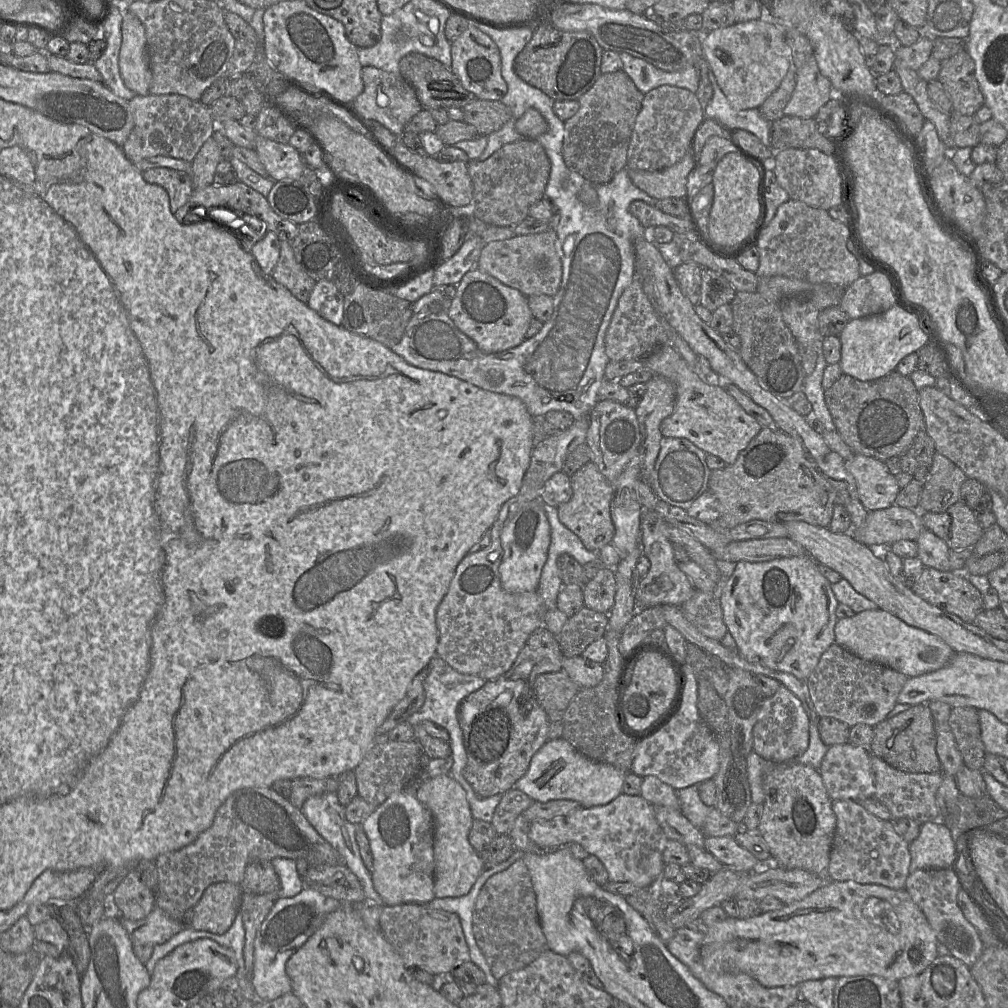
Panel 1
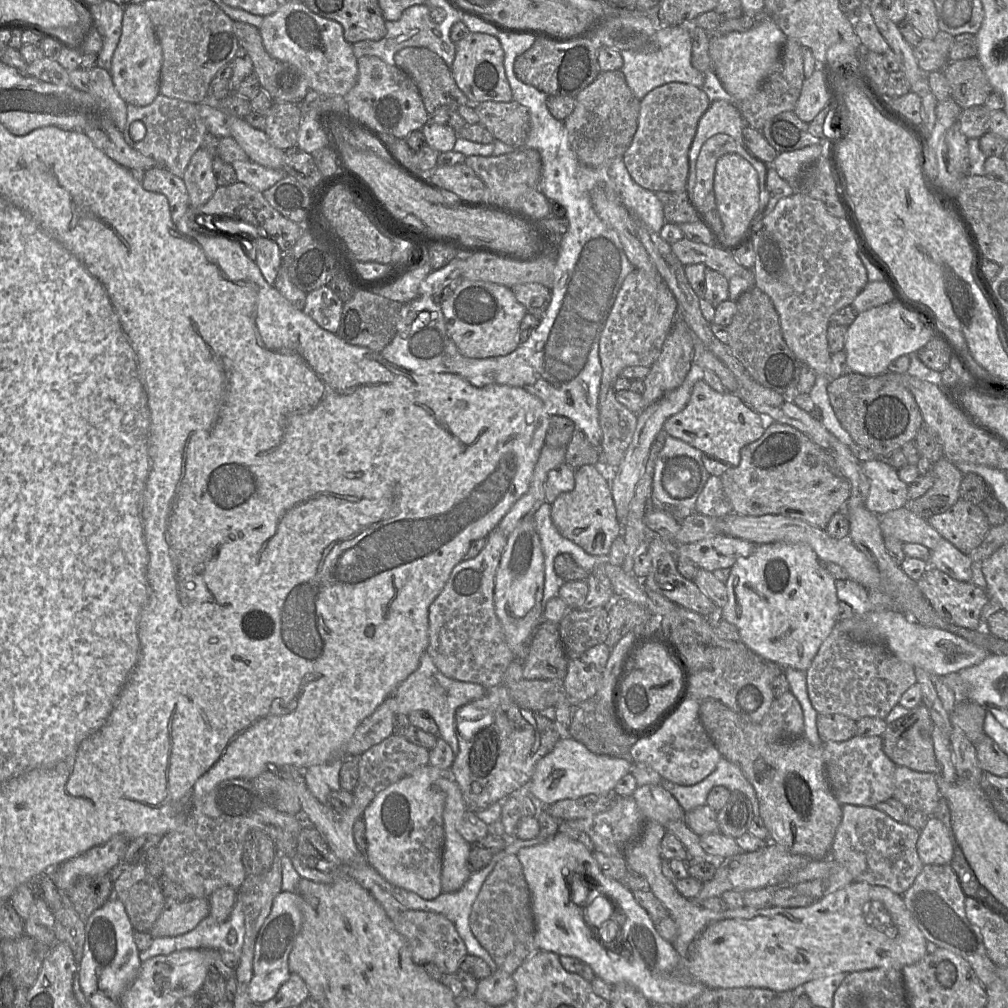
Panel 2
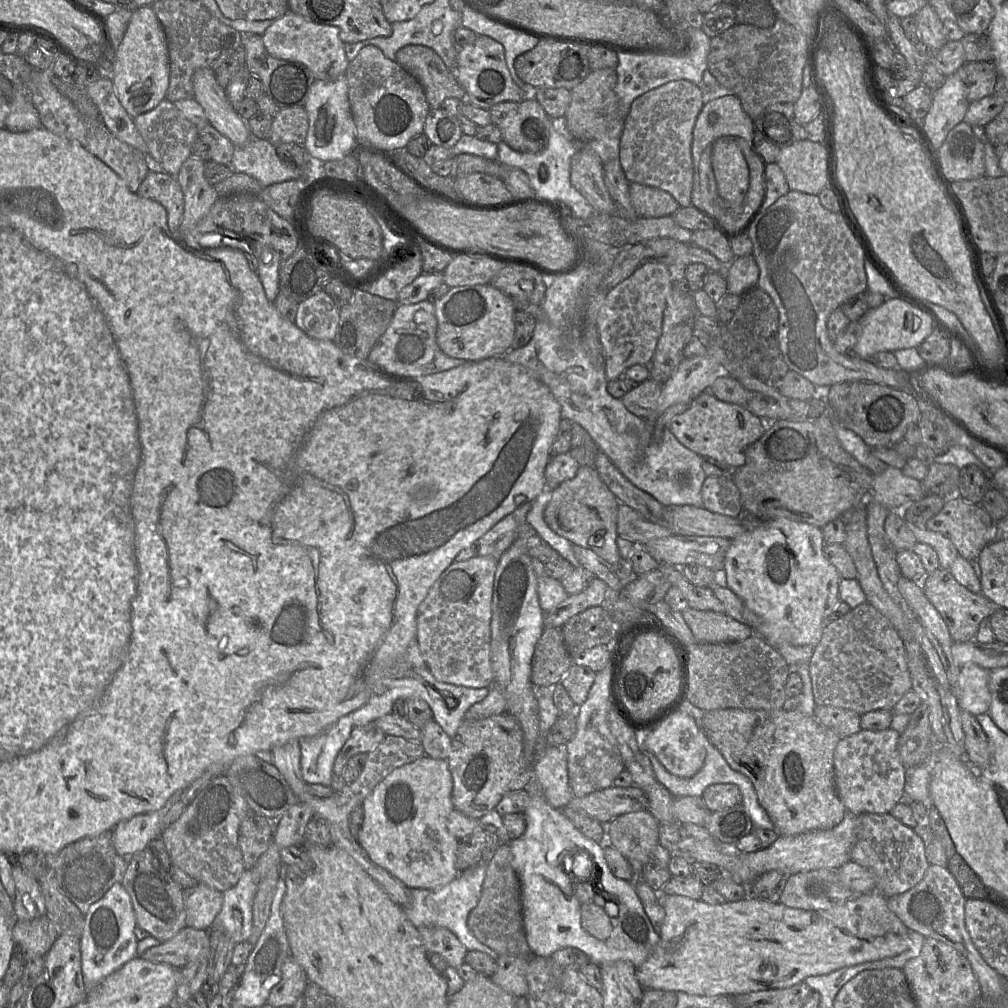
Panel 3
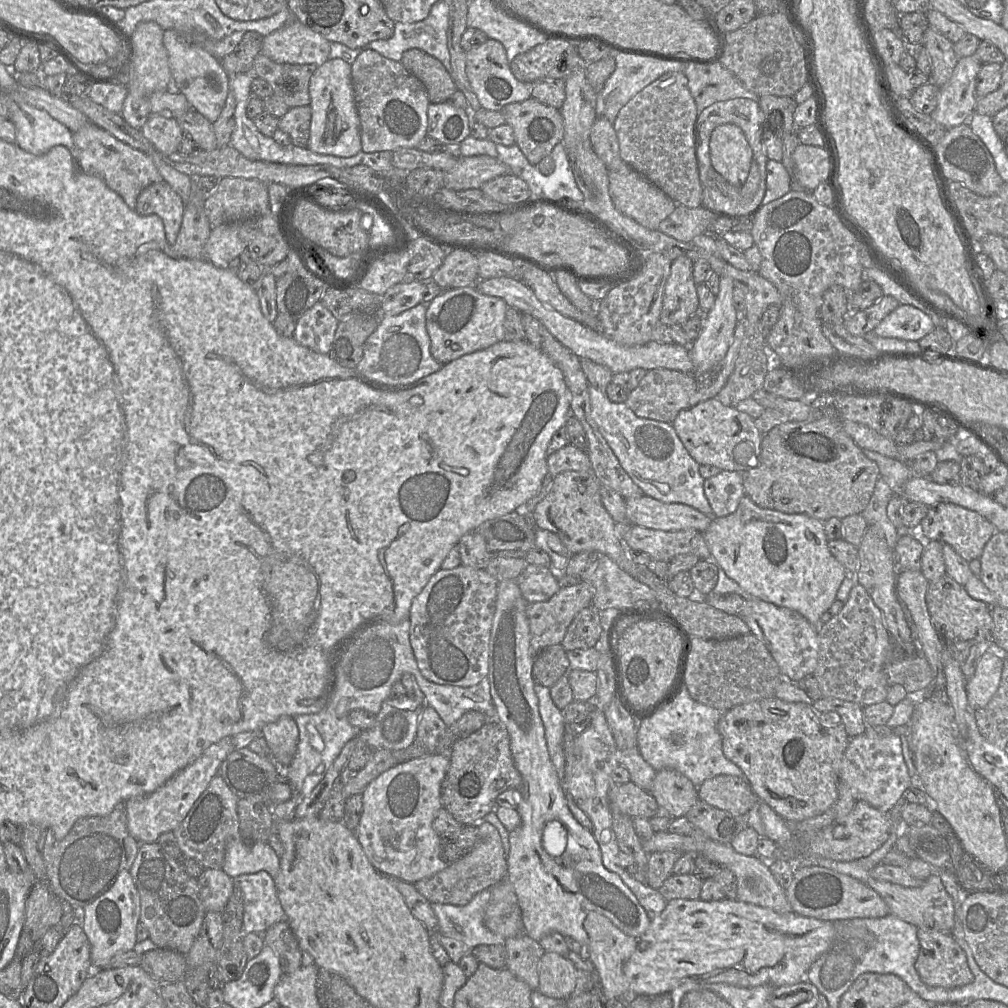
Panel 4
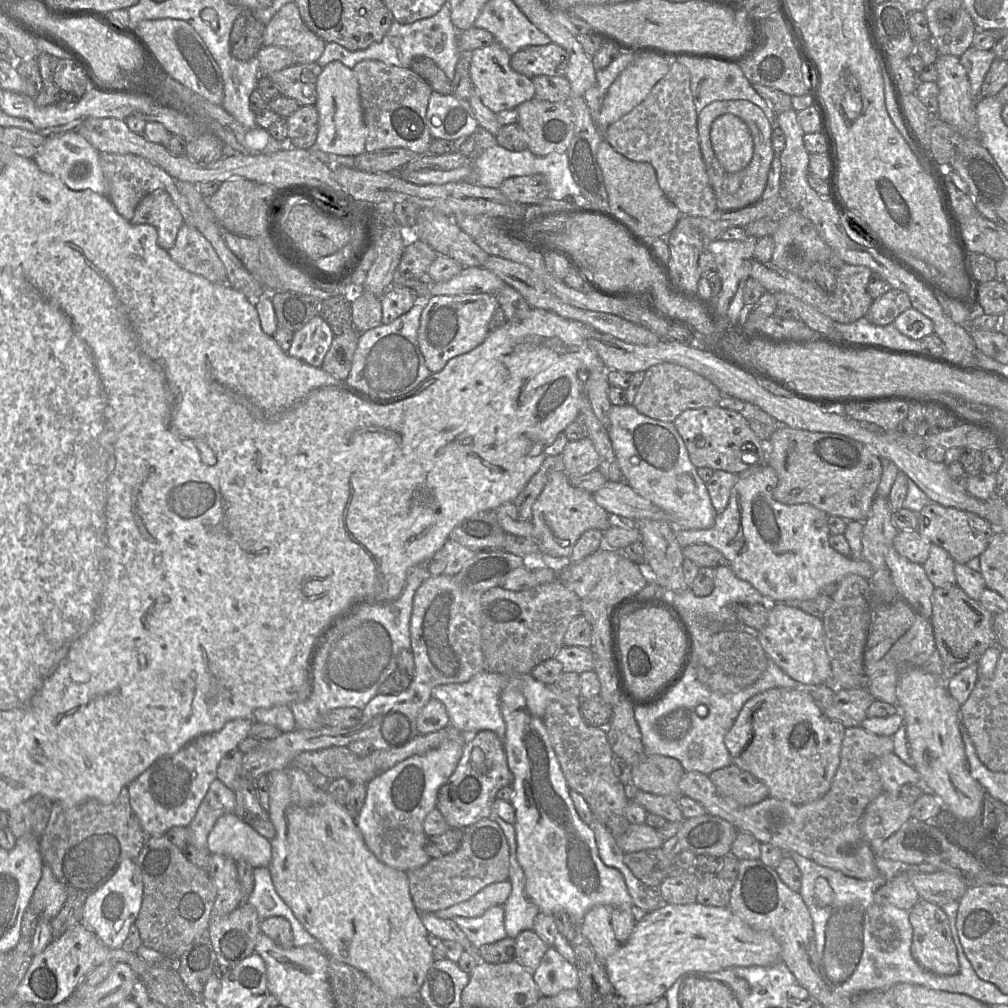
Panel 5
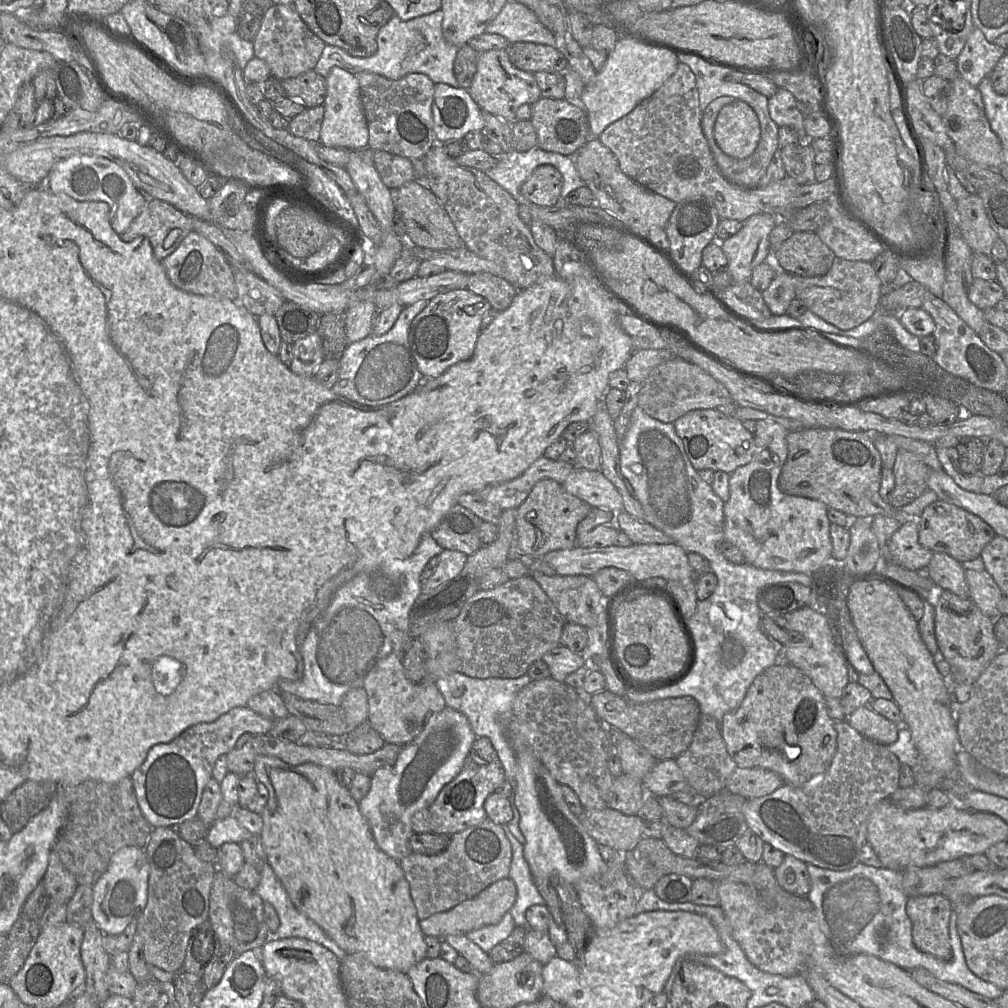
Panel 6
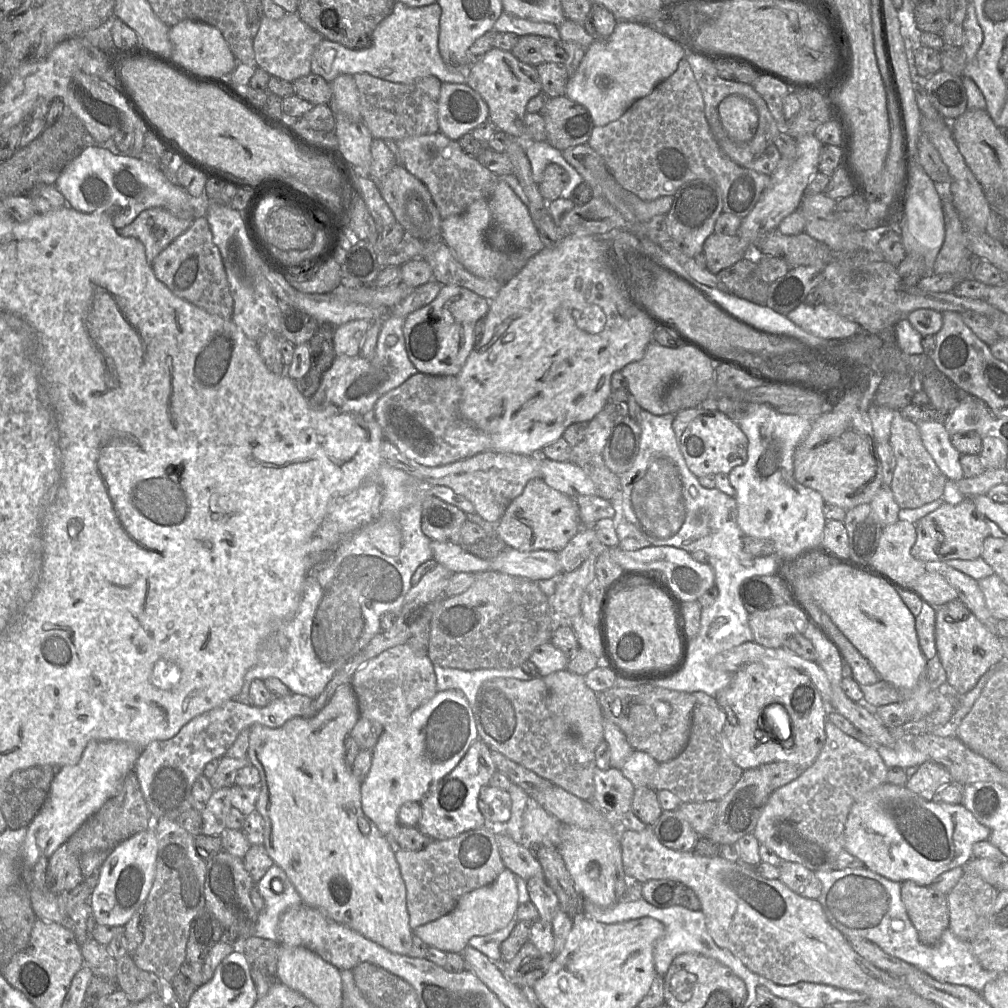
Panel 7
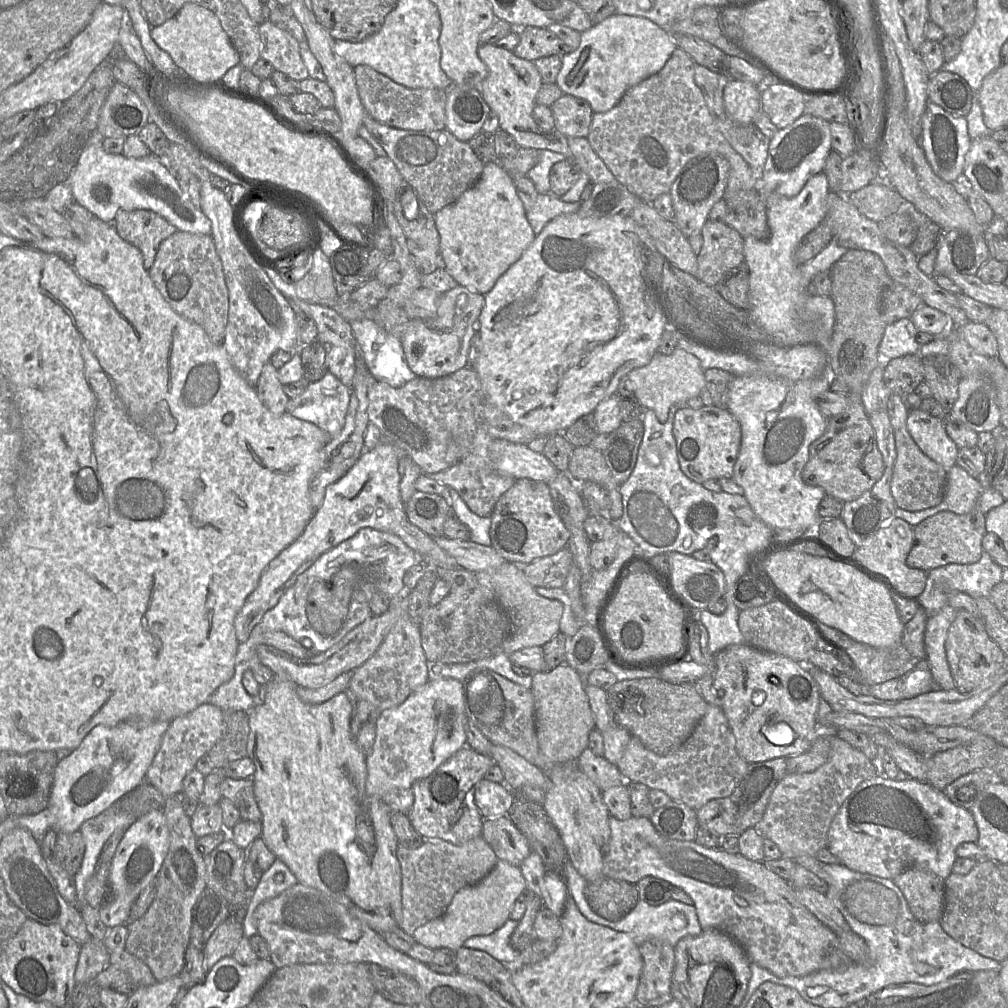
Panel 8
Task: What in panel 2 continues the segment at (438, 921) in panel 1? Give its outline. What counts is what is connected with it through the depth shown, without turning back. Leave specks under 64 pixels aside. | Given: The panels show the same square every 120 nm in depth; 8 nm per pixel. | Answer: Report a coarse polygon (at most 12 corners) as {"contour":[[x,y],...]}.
{"contour":[[408,910],[393,918],[414,963],[456,974],[468,954],[444,915]]}

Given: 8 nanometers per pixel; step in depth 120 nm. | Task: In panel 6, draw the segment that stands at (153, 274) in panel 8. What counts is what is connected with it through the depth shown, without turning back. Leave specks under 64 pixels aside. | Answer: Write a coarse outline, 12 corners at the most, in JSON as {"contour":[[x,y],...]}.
{"contour":[[195,230],[161,261],[185,292],[236,301],[233,267]]}

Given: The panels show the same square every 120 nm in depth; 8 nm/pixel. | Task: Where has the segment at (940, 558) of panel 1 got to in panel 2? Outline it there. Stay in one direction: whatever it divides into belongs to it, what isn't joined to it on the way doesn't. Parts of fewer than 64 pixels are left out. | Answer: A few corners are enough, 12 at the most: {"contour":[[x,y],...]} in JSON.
{"contour":[[944,538],[929,564],[955,580],[971,582],[973,561]]}

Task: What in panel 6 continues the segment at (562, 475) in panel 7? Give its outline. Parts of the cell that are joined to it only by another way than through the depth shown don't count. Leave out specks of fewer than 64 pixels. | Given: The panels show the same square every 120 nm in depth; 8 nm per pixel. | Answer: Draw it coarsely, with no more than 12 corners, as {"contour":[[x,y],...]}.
{"contour":[[576,467],[561,485],[591,507],[624,510],[600,470]]}

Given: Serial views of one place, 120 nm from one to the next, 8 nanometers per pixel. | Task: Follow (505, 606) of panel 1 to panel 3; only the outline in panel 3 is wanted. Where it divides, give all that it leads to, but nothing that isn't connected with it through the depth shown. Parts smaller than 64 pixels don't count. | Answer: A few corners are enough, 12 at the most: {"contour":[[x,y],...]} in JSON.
{"contour":[[498,559],[453,562],[417,609],[439,682],[494,684]]}

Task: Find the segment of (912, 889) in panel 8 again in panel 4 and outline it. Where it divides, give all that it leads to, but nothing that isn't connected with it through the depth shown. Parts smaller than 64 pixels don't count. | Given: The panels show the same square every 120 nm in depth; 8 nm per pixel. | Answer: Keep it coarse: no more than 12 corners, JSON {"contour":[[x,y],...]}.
{"contour":[[918,928],[915,969],[925,984],[973,982],[951,933]]}

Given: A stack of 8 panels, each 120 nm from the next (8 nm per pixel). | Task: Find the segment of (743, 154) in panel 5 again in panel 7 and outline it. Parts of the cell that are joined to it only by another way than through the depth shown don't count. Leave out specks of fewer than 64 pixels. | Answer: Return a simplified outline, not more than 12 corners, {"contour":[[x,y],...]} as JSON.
{"contour":[[729,95],[718,113],[728,137],[754,137],[758,114],[749,100]]}

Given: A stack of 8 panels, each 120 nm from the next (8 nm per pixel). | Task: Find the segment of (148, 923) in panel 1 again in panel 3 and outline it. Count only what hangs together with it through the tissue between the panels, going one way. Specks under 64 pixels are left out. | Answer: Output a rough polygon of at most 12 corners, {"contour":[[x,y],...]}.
{"contour":[[203,883],[183,891],[186,927],[209,930],[223,893]]}

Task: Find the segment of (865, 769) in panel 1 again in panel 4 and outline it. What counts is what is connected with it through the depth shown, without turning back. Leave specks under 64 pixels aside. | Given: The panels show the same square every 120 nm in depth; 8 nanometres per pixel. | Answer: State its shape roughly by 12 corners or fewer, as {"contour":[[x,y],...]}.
{"contour":[[900,736],[851,738],[840,781],[889,814],[912,783]]}

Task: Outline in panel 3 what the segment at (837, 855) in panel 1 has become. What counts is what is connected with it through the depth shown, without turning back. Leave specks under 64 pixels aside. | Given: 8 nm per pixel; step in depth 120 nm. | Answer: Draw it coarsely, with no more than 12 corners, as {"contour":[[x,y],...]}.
{"contour":[[862,813],[850,861],[875,890],[902,894],[924,877],[925,844],[891,814]]}

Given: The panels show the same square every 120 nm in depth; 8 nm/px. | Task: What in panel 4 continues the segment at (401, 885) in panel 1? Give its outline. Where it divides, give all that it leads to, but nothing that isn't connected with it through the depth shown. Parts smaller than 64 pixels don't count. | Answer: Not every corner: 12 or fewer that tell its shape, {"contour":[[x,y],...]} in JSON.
{"contour":[[450,759],[396,765],[363,792],[356,832],[382,874],[445,869],[433,821]]}

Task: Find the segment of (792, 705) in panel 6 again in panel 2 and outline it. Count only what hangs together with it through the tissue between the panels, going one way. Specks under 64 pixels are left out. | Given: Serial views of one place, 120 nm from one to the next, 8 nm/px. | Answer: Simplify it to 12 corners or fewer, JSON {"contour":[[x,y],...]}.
{"contour":[[718,700],[701,722],[771,841],[829,856],[842,809],[823,745],[770,743]]}

